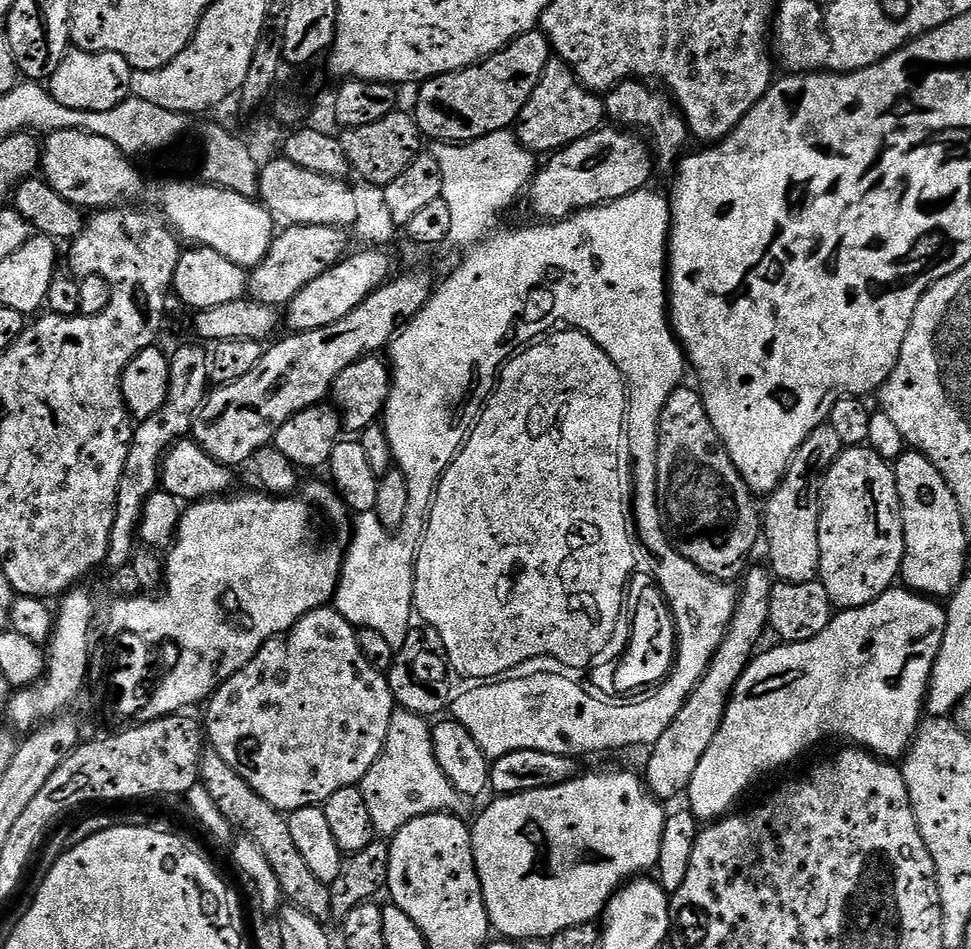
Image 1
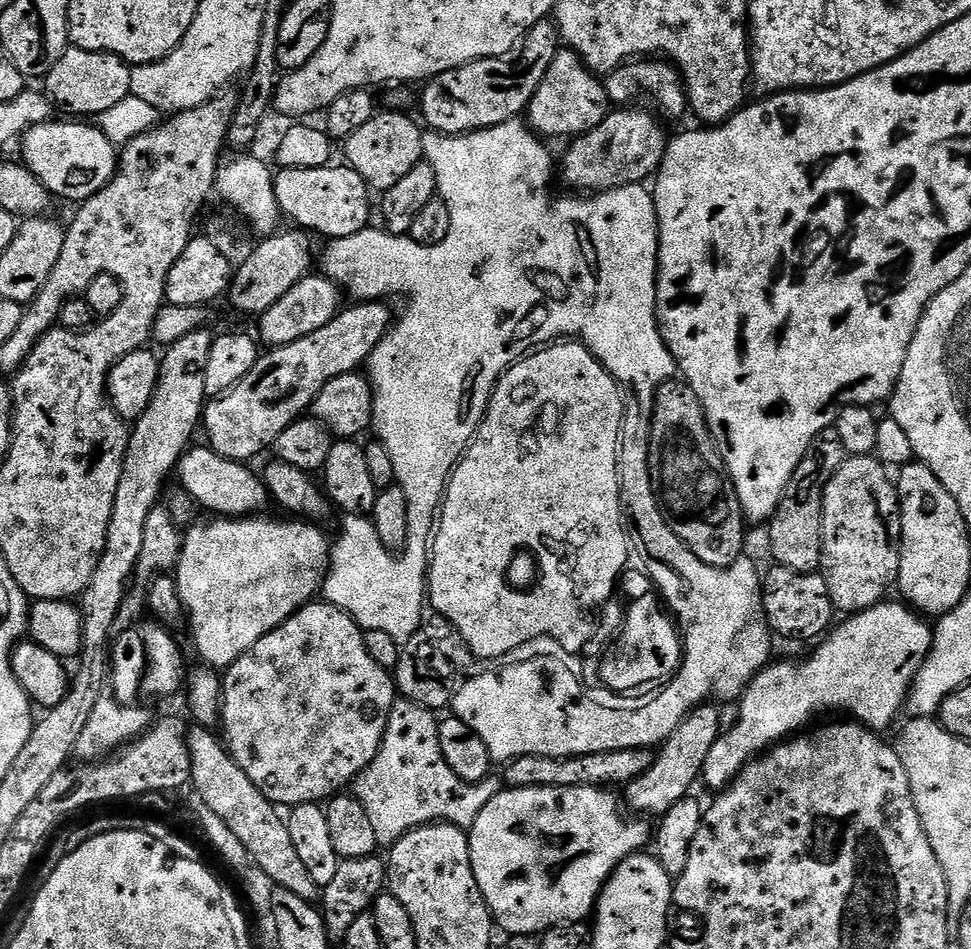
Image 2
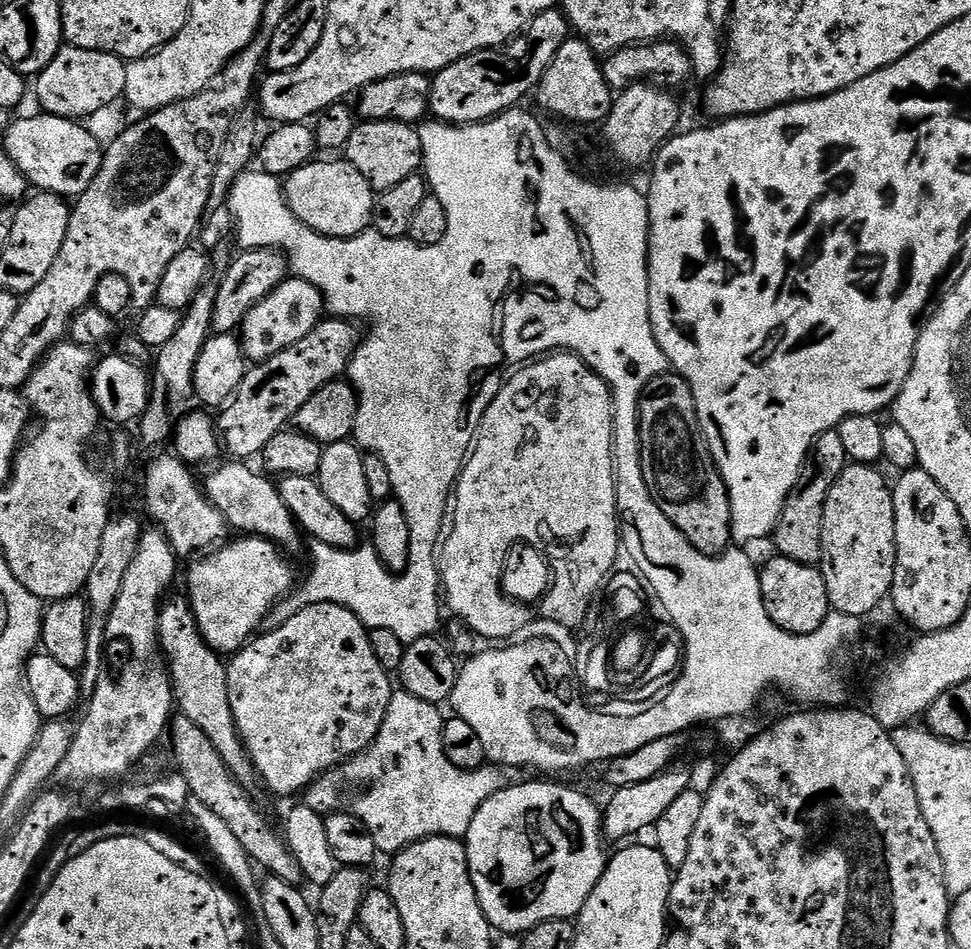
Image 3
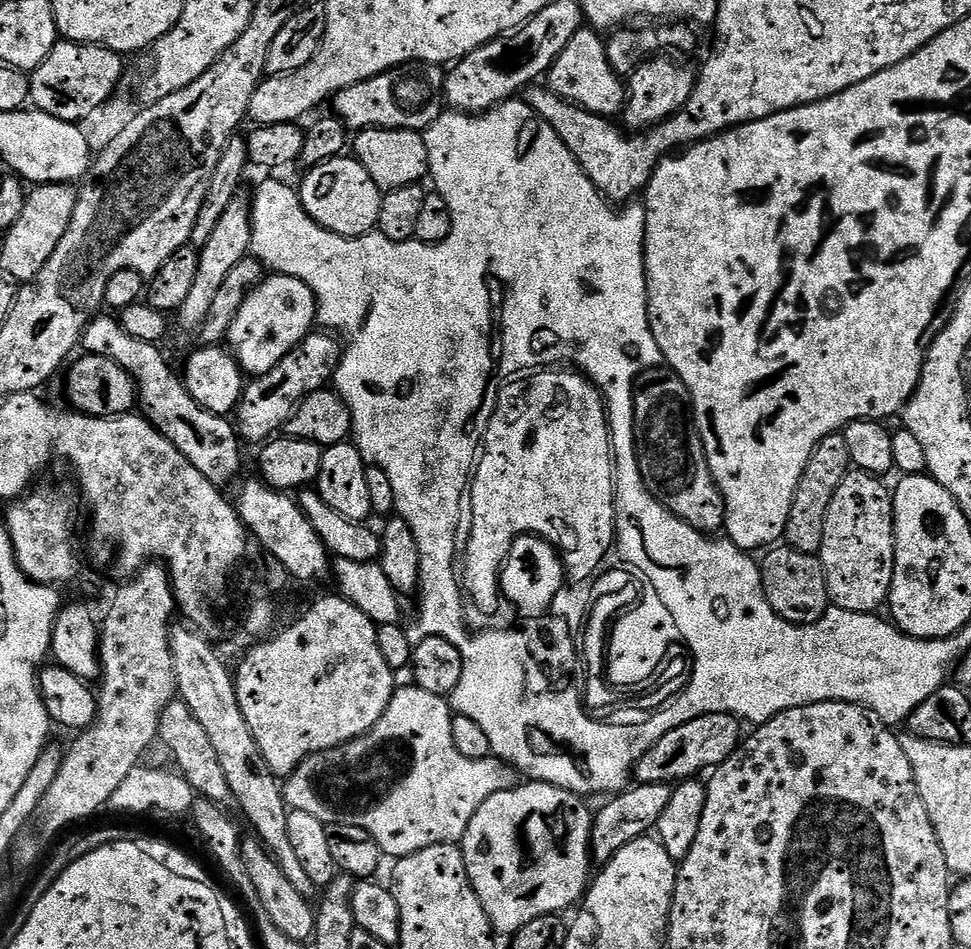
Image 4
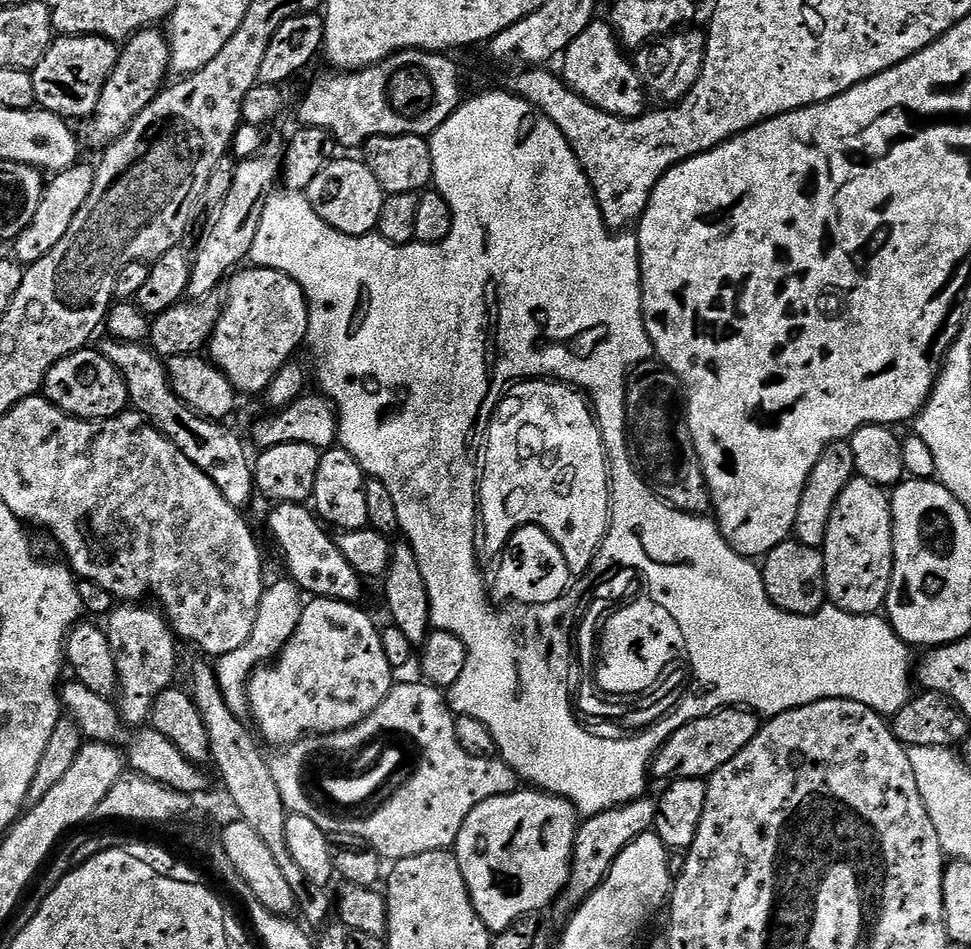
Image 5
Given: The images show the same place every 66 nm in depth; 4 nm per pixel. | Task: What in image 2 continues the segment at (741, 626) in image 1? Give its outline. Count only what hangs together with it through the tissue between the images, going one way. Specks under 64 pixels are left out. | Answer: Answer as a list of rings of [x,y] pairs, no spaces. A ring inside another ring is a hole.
[[[705,702],[700,707],[694,708],[674,730],[674,734],[670,734],[668,739],[659,745],[658,755],[653,759],[651,766],[637,780],[633,780],[623,789],[625,796],[623,799],[626,804],[626,799],[628,799],[629,806],[636,811],[633,813],[643,814],[645,817],[662,817],[666,814],[666,810],[670,810],[670,806],[674,806],[674,802],[685,799],[691,793],[688,791],[695,786],[696,780],[698,784],[706,757],[710,754],[714,742],[718,742],[722,734],[720,712],[715,706],[717,707],[715,703]],[[640,812],[645,812],[645,814]]]

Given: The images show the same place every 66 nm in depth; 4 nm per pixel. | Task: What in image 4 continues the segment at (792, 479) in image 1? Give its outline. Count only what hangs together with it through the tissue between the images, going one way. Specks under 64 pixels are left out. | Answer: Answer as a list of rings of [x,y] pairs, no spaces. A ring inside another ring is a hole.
[[[842,434],[827,436],[818,442],[806,470],[798,482],[798,490],[794,494],[794,502],[790,506],[790,518],[786,518],[784,540],[787,547],[799,552],[819,553],[822,546],[822,534],[826,534],[826,510],[830,510],[830,501],[838,486],[853,471],[850,450],[846,447],[846,438]]]

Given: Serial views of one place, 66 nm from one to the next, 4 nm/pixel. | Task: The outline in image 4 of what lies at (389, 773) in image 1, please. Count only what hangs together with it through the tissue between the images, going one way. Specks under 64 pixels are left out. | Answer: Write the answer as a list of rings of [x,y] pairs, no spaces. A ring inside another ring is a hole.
[[[415,684],[401,685],[393,692],[391,702],[382,714],[382,718],[374,725],[371,731],[358,739],[352,740],[339,748],[339,754],[313,759],[312,770],[307,763],[302,763],[287,777],[283,785],[284,800],[290,810],[305,811],[313,815],[318,821],[327,825],[346,825],[363,827],[375,842],[381,853],[392,860],[417,853],[432,844],[456,844],[463,841],[464,834],[469,828],[470,820],[481,808],[486,798],[506,790],[519,787],[520,775],[511,764],[505,763],[493,755],[486,759],[465,758],[459,753],[453,740],[453,717],[451,703],[443,696],[432,694],[428,690],[422,690]],[[390,734],[398,734],[409,740],[412,754],[412,767],[399,779],[399,782],[386,795],[386,804],[378,808],[374,814],[364,816],[367,812],[368,802],[374,802],[374,782],[376,772],[370,770],[370,762],[364,758],[368,748],[380,738],[388,738]],[[344,755],[344,756],[340,756]],[[323,761],[323,762],[322,762]],[[322,762],[322,764],[321,764]],[[328,812],[334,816],[328,824]]]

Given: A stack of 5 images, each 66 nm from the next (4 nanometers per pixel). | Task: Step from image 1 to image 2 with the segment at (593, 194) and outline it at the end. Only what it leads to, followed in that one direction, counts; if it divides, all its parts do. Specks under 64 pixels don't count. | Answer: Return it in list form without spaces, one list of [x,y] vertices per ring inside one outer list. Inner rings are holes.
[[[620,106],[609,111],[608,116],[594,130],[575,137],[564,156],[564,180],[573,184],[573,189],[587,190],[589,193],[608,192],[612,188],[625,188],[631,184],[651,181],[660,168],[662,158],[668,149],[669,133],[664,133],[665,125],[655,111],[644,106]]]

